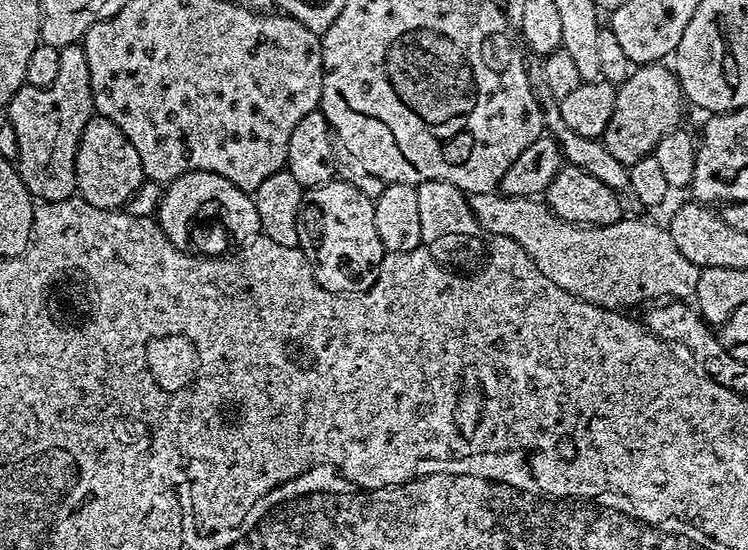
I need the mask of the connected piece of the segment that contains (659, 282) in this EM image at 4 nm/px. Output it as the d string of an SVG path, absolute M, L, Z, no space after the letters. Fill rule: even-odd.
M493 190L475 193L470 209L481 229L484 227L492 236L509 236L520 244L538 270L574 298L613 310L640 299L656 302L661 298L684 298L701 274L701 269L670 247L661 229L659 232L625 218L603 226L577 226L556 219L547 203L538 201L527 196L503 196Z

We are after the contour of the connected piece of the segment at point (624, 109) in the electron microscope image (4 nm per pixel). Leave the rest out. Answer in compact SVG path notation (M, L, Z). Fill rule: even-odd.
M660 62L641 64L629 75L623 84L616 88L614 110L604 131L602 143L618 162L627 166L638 162L644 156L653 155L656 151L658 138L681 123L680 100L682 104L682 93L680 91L680 83L676 79L673 69L671 67L663 68L664 66Z

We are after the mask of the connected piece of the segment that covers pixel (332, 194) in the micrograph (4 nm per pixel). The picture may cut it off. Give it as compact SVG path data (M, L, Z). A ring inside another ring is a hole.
M333 178L325 184L319 184L307 189L302 196L307 205L306 212L316 216L316 264L320 267L319 275L325 281L333 280L333 285L344 286L351 276L373 267L381 259L380 240L374 230L373 201L362 194L352 184L345 180ZM309 204L309 208L308 208ZM328 279L328 280L327 280Z

